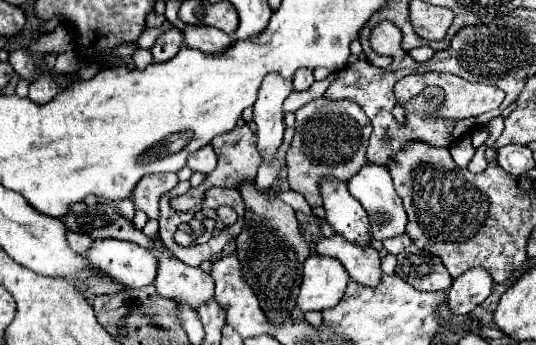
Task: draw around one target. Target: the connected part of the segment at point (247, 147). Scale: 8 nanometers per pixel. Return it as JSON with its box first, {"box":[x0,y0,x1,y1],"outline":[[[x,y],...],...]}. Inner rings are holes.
{"box":[212,124,262,188],"outline":[[[248,124],[216,136],[212,146],[218,156],[218,166],[214,170],[216,180],[232,184],[232,188],[242,184],[242,180],[254,180],[262,160],[256,152],[256,132],[252,132]]]}

